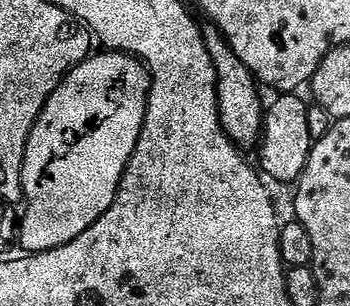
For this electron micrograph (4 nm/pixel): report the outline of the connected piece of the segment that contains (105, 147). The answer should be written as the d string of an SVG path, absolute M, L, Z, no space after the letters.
M121 52L101 53L91 53L89 58L85 58L81 64L73 66L66 73L66 77L63 78L62 83L56 88L56 92L52 92L52 96L44 104L44 108L40 112L40 116L36 120L32 132L28 136L28 144L24 152L22 188L20 191L21 197L26 197L26 210L21 211L20 217L26 221L22 241L28 248L59 246L63 242L66 242L66 240L71 241L73 238L78 238L79 234L87 231L92 224L96 224L96 220L100 220L100 216L104 216L104 212L108 212L108 208L112 208L112 204L116 200L118 186L122 182L124 172L136 152L136 144L140 140L142 125L146 119L146 102L150 98L150 72L133 54L124 54Z

